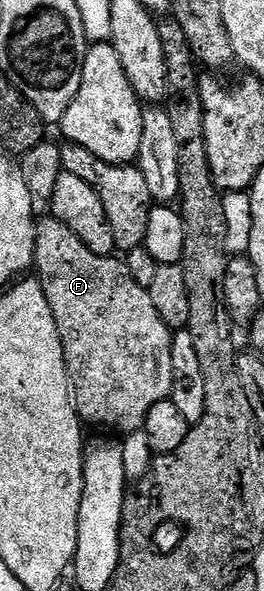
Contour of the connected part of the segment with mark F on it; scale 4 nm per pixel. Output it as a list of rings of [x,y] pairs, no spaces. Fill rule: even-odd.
[[[51,216],[41,217],[36,227],[35,273],[38,275],[42,288],[46,292],[46,300],[50,304],[50,312],[54,312],[54,320],[58,324],[58,336],[62,336],[62,348],[66,356],[68,381],[72,383],[72,397],[76,404],[77,414],[89,427],[91,427],[90,425],[105,426],[108,430],[121,430],[121,435],[124,436],[133,434],[136,430],[143,430],[144,421],[150,412],[150,408],[154,408],[154,404],[159,402],[169,401],[172,397],[172,385],[174,384],[174,367],[171,359],[172,352],[170,352],[174,331],[166,324],[166,320],[162,320],[162,316],[158,316],[158,311],[154,308],[154,300],[150,300],[148,295],[148,288],[141,286],[134,280],[130,274],[130,268],[127,267],[124,260],[116,256],[107,258],[90,252],[90,248],[86,248],[86,244],[82,244],[82,240],[78,240],[78,236],[74,236],[74,232],[70,232],[70,228],[66,228],[66,224],[62,224]]]

